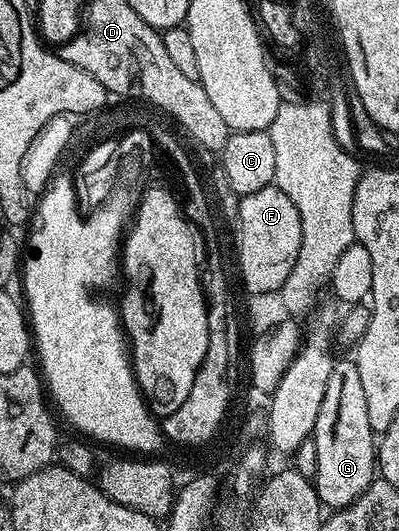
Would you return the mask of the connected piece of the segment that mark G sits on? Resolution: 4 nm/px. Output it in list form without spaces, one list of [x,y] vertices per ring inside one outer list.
[[[337,361],[333,365],[330,380],[326,380],[326,392],[322,396],[322,404],[318,408],[314,437],[317,444],[317,472],[314,477],[316,494],[325,507],[348,506],[374,481],[376,466],[374,431],[370,428],[370,416],[366,416],[366,392],[362,392],[362,380],[358,376],[355,361]]]

